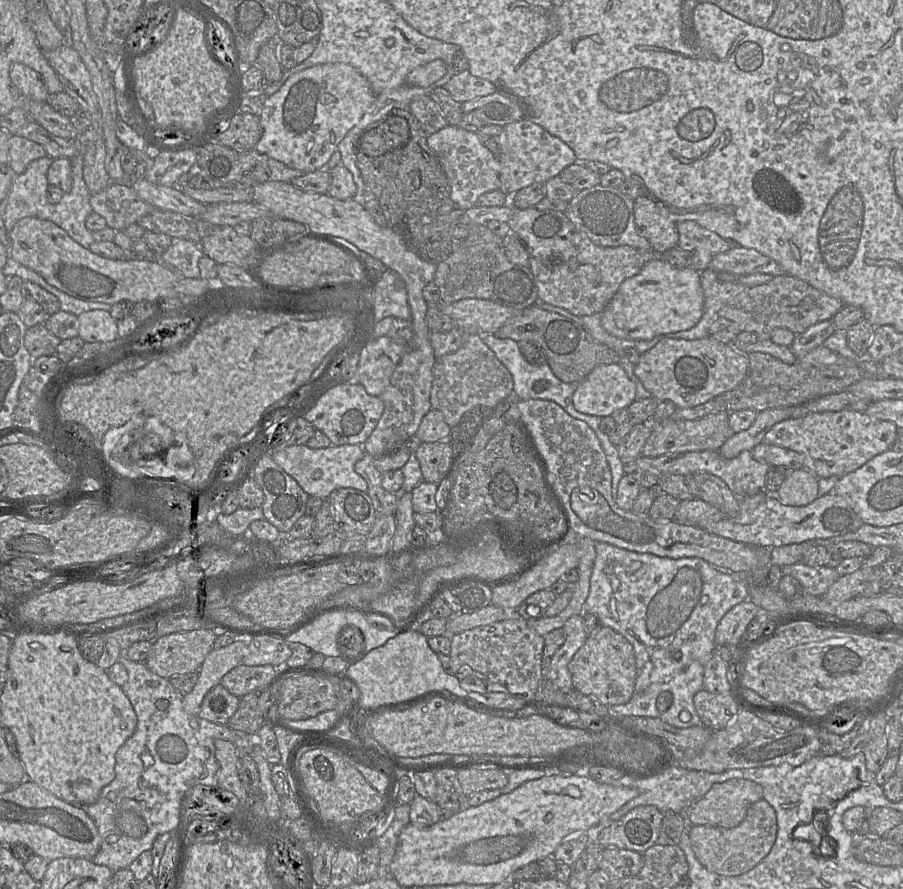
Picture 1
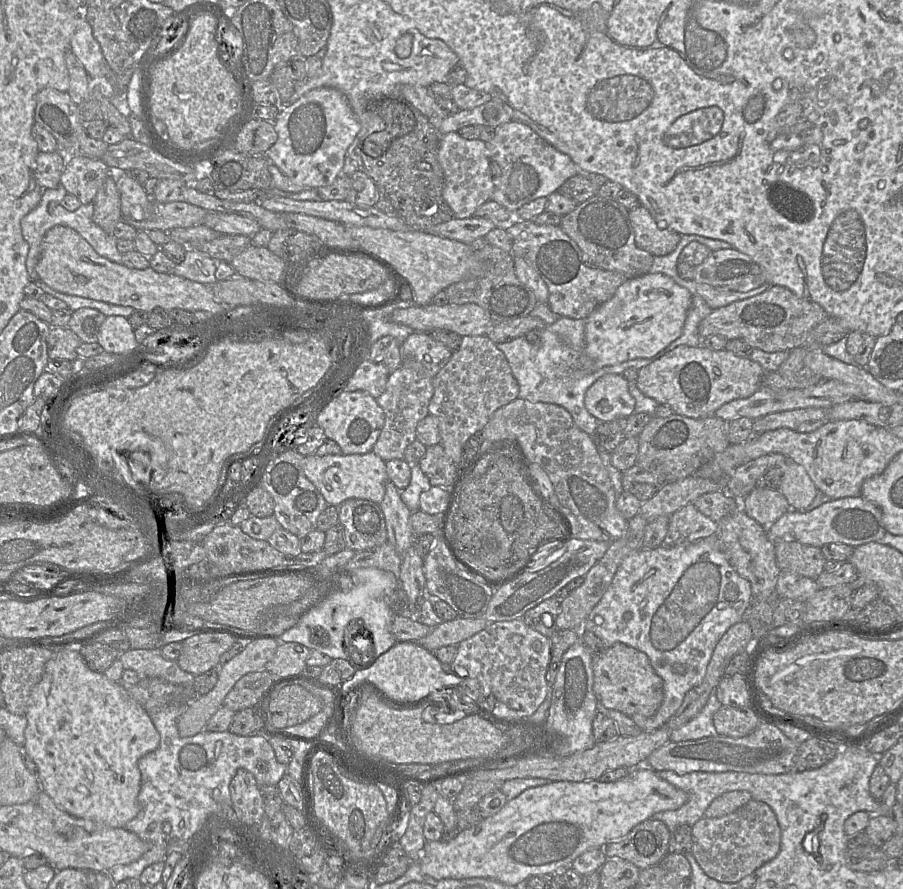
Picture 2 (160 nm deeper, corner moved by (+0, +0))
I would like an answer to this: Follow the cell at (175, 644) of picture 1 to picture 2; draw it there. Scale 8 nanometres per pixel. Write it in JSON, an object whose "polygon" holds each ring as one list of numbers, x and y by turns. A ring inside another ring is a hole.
{"polygon":[[197,633,182,643,182,653,177,660,179,667,194,676,214,668,223,653,237,640,225,633]]}

